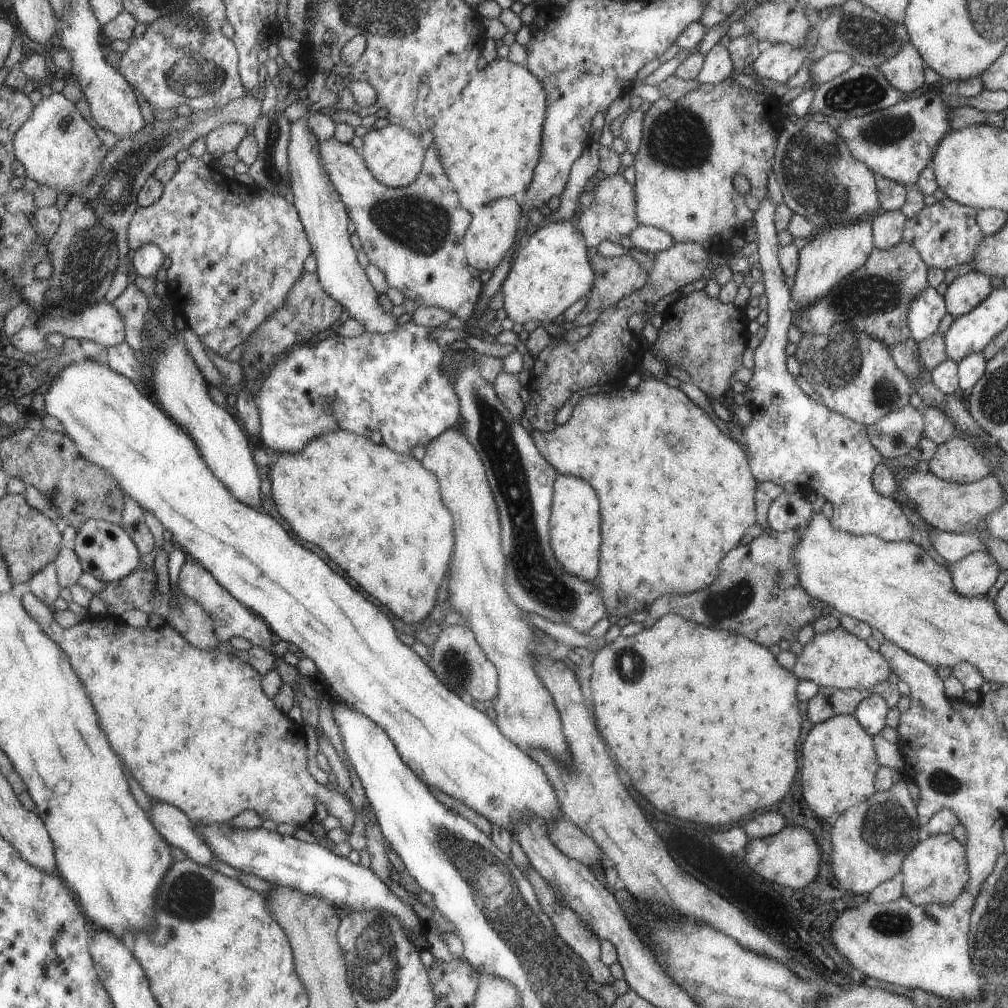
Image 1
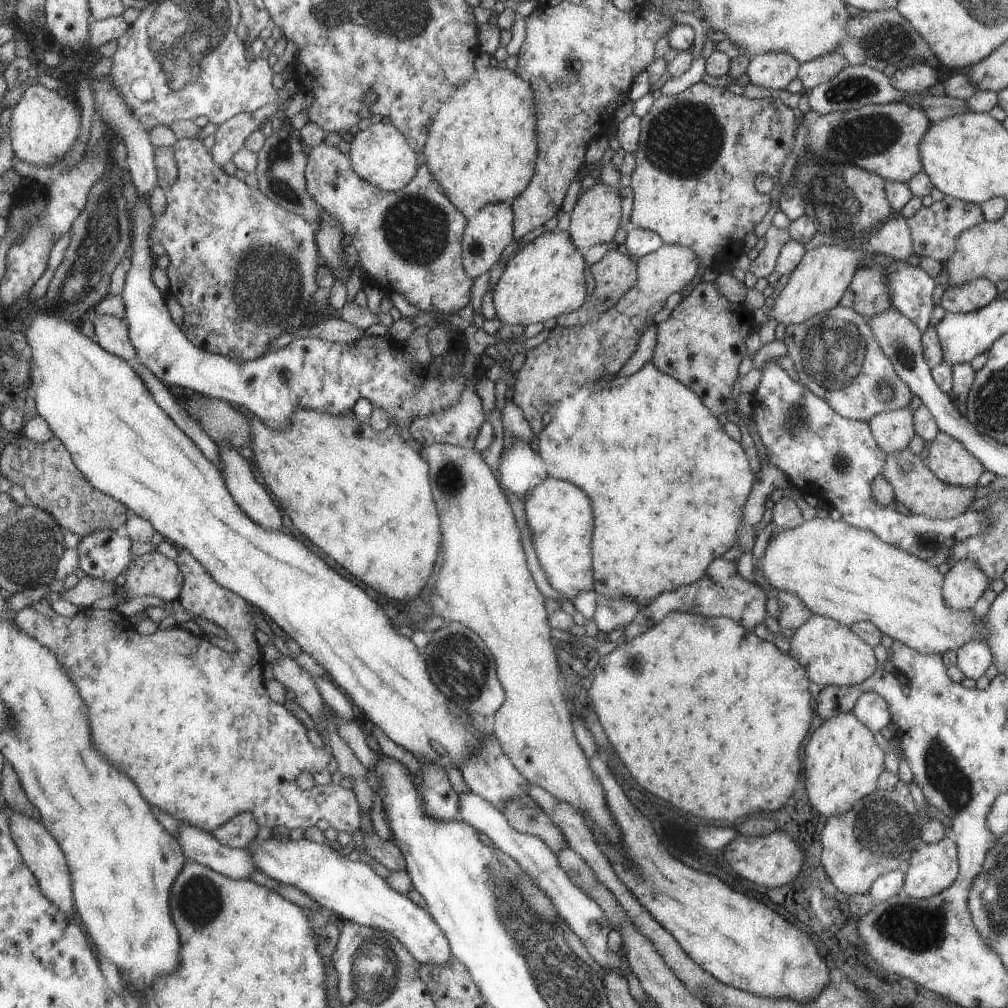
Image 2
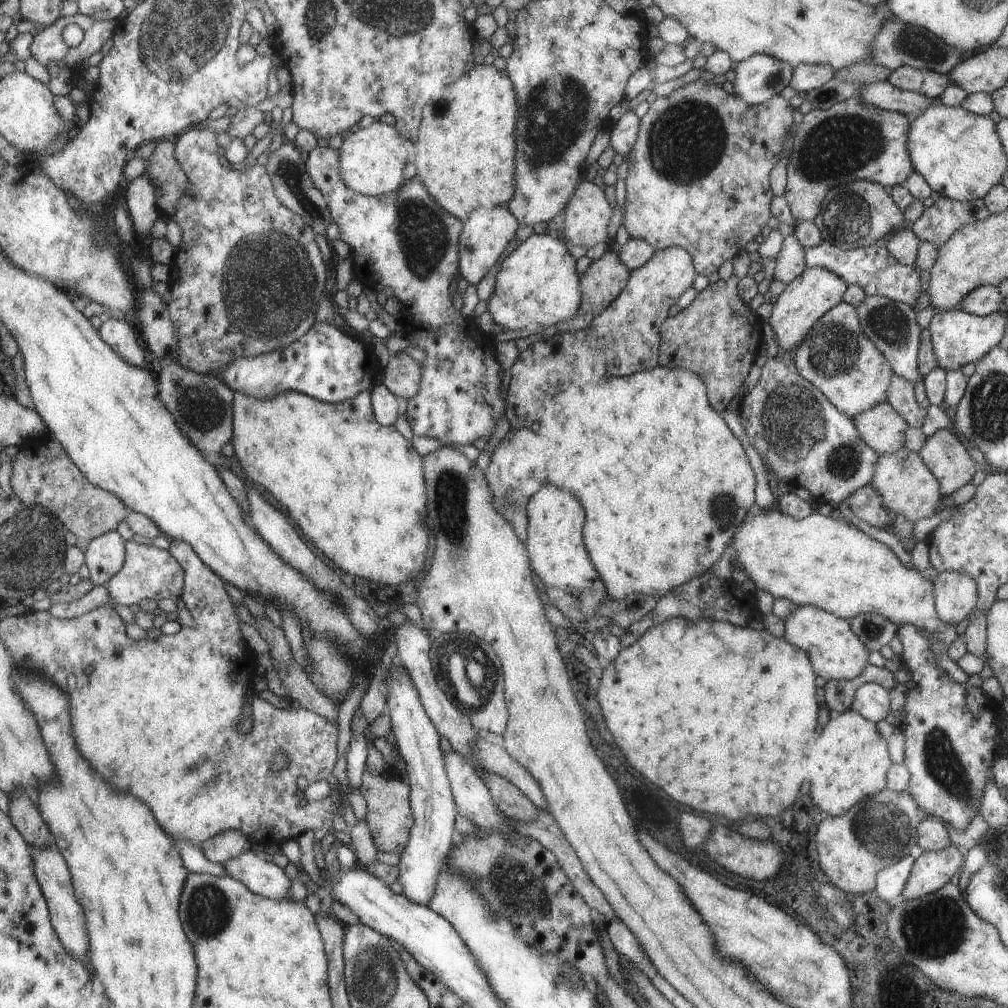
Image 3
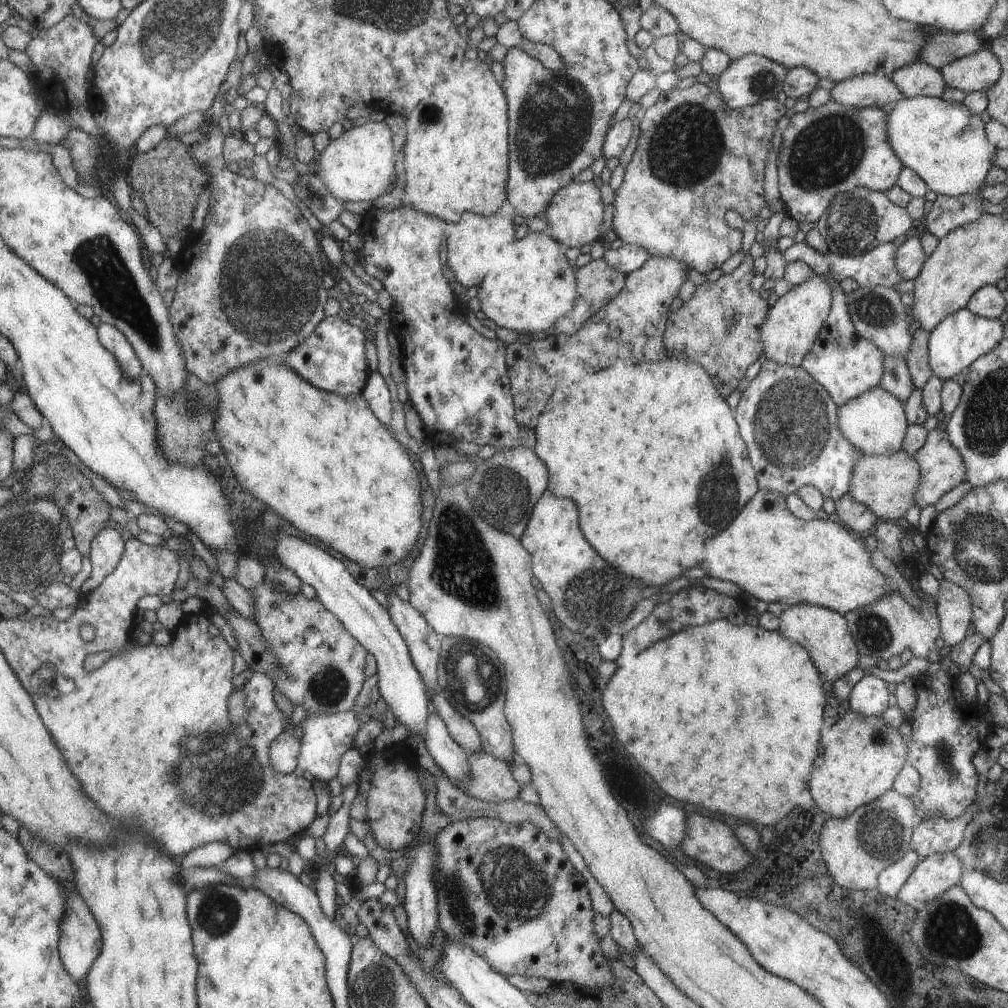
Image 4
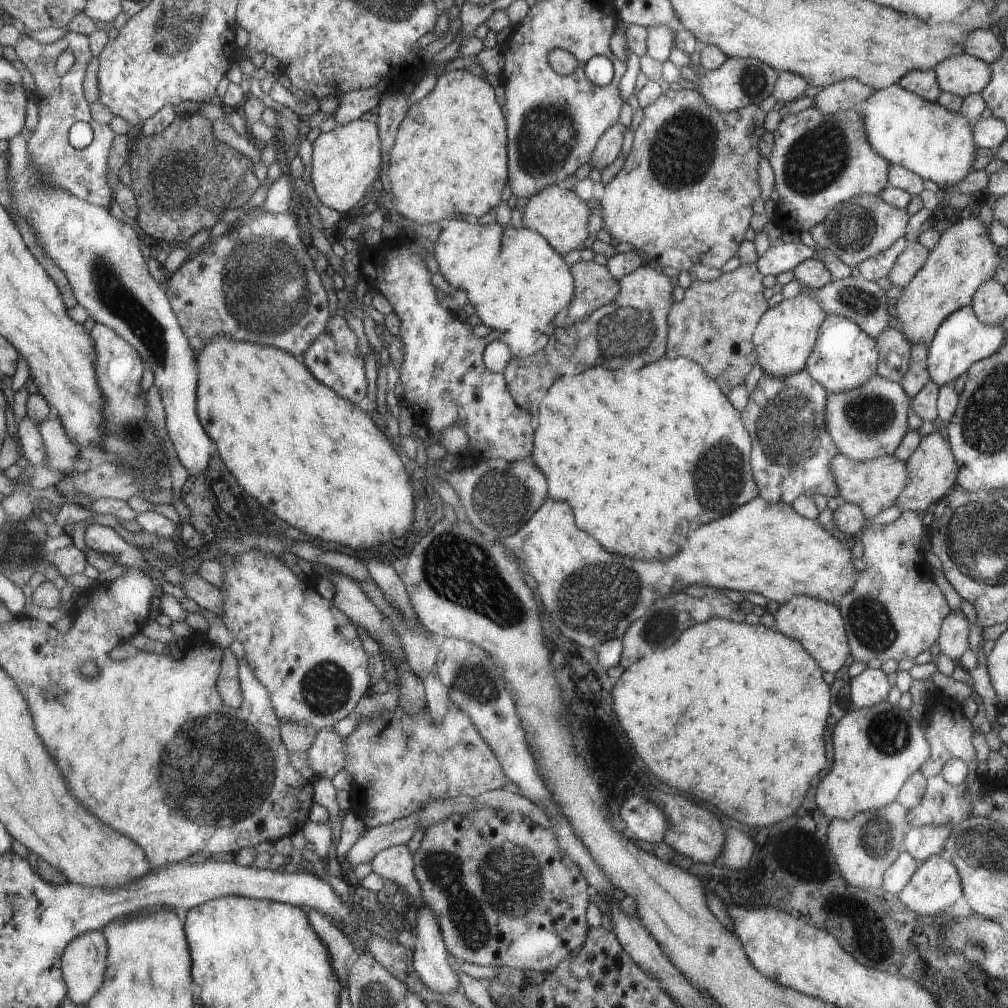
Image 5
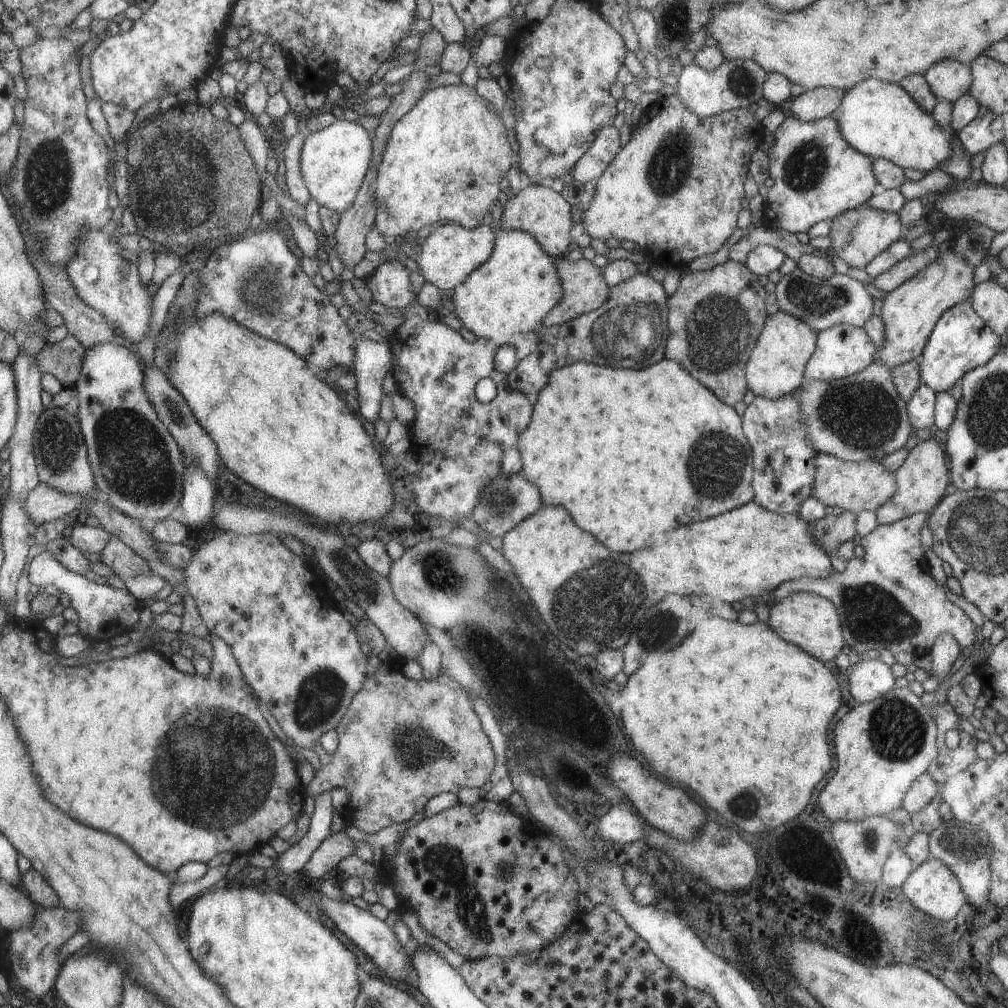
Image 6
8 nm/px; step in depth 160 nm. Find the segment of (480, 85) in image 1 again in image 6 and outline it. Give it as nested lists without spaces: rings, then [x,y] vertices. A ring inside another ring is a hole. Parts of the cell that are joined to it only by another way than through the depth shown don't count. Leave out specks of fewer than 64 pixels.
[[[458,83],[457,85],[439,86],[432,90],[426,90],[419,100],[413,105],[413,108],[406,112],[401,118],[395,122],[391,129],[390,136],[386,140],[381,160],[377,166],[375,166],[372,177],[375,186],[375,200],[376,200],[376,213],[374,216],[374,222],[376,229],[383,236],[384,240],[394,240],[394,238],[401,237],[404,233],[413,230],[413,232],[420,232],[425,234],[427,230],[430,230],[430,224],[433,222],[439,222],[439,220],[446,220],[446,222],[459,222],[462,227],[472,229],[479,225],[481,218],[485,216],[487,208],[491,206],[491,202],[495,202],[495,198],[499,196],[499,180],[501,180],[501,174],[506,174],[507,168],[511,166],[511,148],[505,140],[505,126],[499,118],[498,112],[494,111],[494,108],[485,100],[485,98],[477,95],[475,87]]]

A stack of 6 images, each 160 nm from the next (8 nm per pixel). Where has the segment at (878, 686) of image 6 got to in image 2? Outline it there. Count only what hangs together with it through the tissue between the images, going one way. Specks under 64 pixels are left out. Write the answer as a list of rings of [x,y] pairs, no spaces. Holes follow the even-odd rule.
[[[877,693],[860,694],[850,711],[872,733],[887,726],[887,722],[892,719],[889,718],[889,712],[887,712],[886,700]]]

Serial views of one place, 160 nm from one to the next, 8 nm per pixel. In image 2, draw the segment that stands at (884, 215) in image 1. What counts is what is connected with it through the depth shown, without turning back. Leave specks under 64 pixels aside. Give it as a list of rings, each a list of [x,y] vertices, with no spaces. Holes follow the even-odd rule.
[[[900,214],[887,218],[877,232],[867,235],[865,243],[867,253],[893,261],[906,261],[913,255],[910,228]]]

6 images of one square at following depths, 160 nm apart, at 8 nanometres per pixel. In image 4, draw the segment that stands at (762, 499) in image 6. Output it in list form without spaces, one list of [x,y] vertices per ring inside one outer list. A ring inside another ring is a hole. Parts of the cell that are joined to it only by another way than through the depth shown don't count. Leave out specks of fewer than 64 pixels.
[[[764,361],[745,391],[740,394],[734,411],[740,435],[748,447],[748,456],[752,457],[752,467],[756,469],[757,484],[762,489],[787,496],[809,484],[819,490],[823,499],[831,498],[833,501],[847,494],[851,488],[852,468],[855,467],[856,459],[860,459],[861,452],[840,431],[836,421],[838,406],[827,389],[805,369]]]

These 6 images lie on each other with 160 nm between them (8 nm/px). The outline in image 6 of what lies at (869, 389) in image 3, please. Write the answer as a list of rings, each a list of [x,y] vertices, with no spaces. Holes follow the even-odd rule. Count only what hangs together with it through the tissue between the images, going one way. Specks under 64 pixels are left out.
[[[834,324],[816,334],[816,346],[811,358],[805,363],[803,379],[834,381],[863,371],[875,362],[876,345],[872,343],[863,327]]]

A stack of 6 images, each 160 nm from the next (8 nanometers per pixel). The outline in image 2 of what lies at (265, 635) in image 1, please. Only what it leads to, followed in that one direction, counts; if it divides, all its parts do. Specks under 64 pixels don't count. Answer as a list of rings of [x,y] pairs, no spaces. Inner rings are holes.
[[[180,548],[179,555],[176,559],[171,560],[161,554],[161,552],[153,551],[145,553],[144,555],[133,555],[132,562],[126,572],[125,587],[129,598],[134,596],[180,596],[179,602],[183,609],[192,617],[201,617],[208,622],[224,629],[228,635],[228,639],[235,643],[237,650],[235,652],[228,652],[221,650],[221,648],[211,644],[209,641],[186,633],[179,628],[167,629],[164,631],[157,631],[152,635],[142,635],[134,625],[131,624],[131,618],[117,612],[115,609],[100,610],[92,607],[80,609],[72,617],[65,617],[57,615],[53,618],[37,612],[31,605],[21,609],[15,616],[16,625],[24,630],[28,635],[34,636],[41,644],[48,646],[56,652],[61,664],[64,665],[66,671],[70,674],[71,680],[78,686],[82,697],[86,700],[88,707],[91,708],[91,726],[93,726],[93,740],[97,740],[97,748],[105,750],[105,754],[109,756],[109,760],[113,760],[113,764],[121,766],[118,768],[124,772],[135,784],[141,789],[142,795],[150,802],[153,807],[159,807],[161,810],[171,813],[177,820],[185,821],[186,823],[194,824],[207,832],[214,832],[220,826],[228,823],[234,816],[241,813],[253,813],[259,821],[260,826],[268,826],[275,828],[275,826],[285,826],[289,830],[293,828],[301,828],[304,830],[311,829],[321,818],[327,820],[331,826],[338,831],[345,831],[346,833],[357,832],[362,828],[362,806],[357,798],[356,792],[353,788],[343,788],[335,784],[319,785],[315,784],[310,789],[299,788],[297,784],[297,776],[303,771],[311,773],[321,772],[327,768],[331,754],[327,748],[321,747],[317,750],[307,734],[307,726],[289,712],[285,706],[278,702],[271,700],[268,695],[268,688],[266,681],[263,680],[263,666],[265,663],[262,653],[262,646],[255,638],[255,630],[257,630],[257,622],[253,613],[257,609],[242,596],[235,594],[232,590],[221,586],[203,566],[203,563],[190,550]]]

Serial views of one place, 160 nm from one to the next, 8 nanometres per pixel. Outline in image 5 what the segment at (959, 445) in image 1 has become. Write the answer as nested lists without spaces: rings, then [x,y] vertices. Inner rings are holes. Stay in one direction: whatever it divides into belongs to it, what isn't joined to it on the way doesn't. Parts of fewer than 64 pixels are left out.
[[[936,430],[921,437],[911,456],[906,460],[908,466],[908,483],[900,492],[895,504],[902,511],[913,511],[916,514],[922,515],[939,498],[943,498],[943,494],[949,490],[949,486],[955,480],[955,472],[957,472],[958,467],[955,457],[951,456],[949,458],[949,445],[948,442],[945,442],[937,434]]]

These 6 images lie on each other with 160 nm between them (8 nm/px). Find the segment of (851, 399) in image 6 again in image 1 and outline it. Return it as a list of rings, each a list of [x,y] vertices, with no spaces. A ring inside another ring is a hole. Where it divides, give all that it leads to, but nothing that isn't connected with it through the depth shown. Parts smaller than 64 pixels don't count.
[[[905,405],[867,426],[868,440],[886,459],[902,457],[924,438],[923,418],[923,409]]]

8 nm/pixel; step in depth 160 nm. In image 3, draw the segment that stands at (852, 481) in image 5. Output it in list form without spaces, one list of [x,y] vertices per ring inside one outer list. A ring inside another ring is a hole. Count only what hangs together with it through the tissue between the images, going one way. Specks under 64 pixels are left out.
[[[903,446],[899,451],[882,454],[876,460],[875,474],[869,484],[877,491],[881,504],[891,512],[901,514],[914,523],[916,520],[929,518],[943,496],[940,494],[939,481],[927,465],[920,459],[918,453],[912,453]]]

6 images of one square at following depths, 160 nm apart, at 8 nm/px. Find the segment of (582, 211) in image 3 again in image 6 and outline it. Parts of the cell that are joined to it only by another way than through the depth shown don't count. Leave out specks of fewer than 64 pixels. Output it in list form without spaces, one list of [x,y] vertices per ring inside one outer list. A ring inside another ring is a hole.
[[[524,183],[521,190],[509,198],[502,208],[500,224],[503,230],[515,229],[529,233],[549,256],[560,258],[561,254],[567,254],[565,250],[569,246],[569,210],[569,203],[560,192],[537,184]]]

